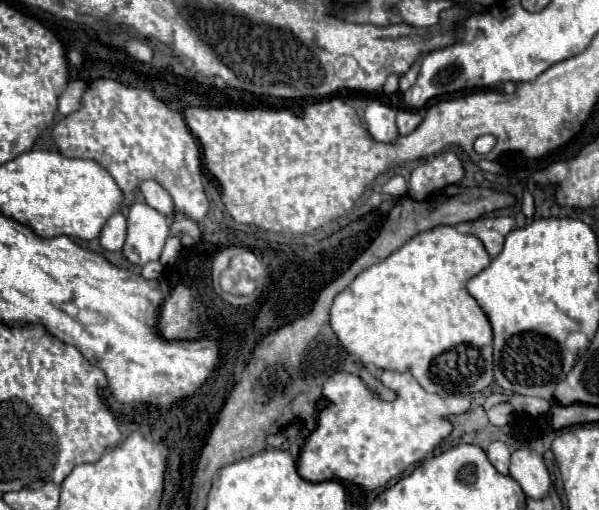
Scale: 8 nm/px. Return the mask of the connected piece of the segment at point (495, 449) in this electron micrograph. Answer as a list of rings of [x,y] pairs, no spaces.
[[[492,442],[490,448],[488,448],[488,460],[492,462],[492,466],[500,472],[500,474],[508,474],[508,468],[510,468],[510,450],[506,448],[506,444],[502,442]]]

